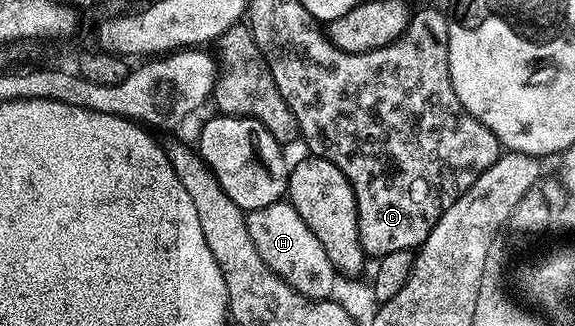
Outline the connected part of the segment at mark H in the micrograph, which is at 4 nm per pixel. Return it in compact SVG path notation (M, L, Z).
M282 199L267 207L259 207L246 212L247 231L251 231L251 239L255 243L255 251L259 251L259 259L279 275L295 291L304 297L323 301L334 296L333 277L335 270L331 259L327 259L327 251L323 251L319 239L311 235L311 227L299 219L299 211Z

